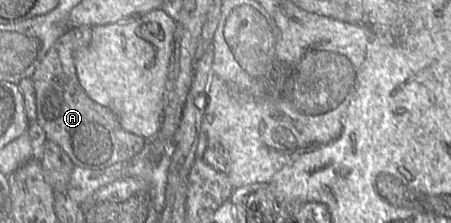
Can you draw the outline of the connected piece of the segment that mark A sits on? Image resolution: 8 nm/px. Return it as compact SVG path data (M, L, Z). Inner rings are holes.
M92 27L70 28L52 45L35 69L31 80L36 95L36 121L44 130L46 139L59 145L74 166L102 170L119 162L131 160L142 151L147 140L125 131L117 116L109 108L93 101L82 88L76 73L74 54L88 46L91 37Z

